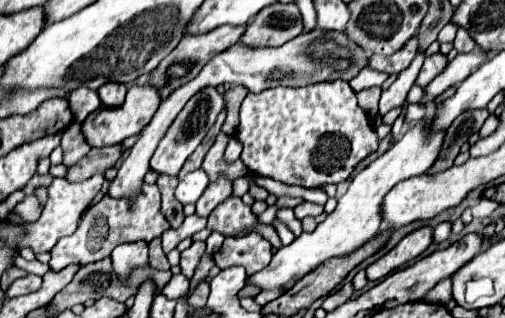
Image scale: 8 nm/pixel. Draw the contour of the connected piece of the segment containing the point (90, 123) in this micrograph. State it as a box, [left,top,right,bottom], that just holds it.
[82,84,160,146]

